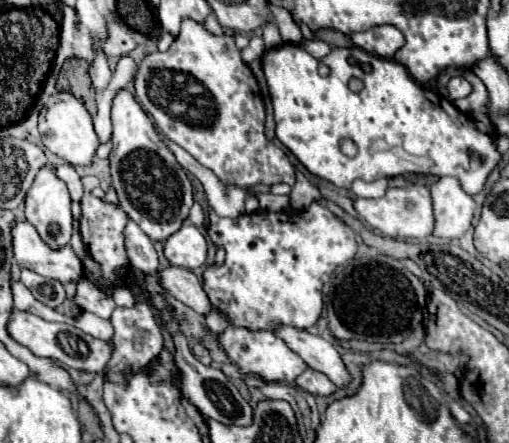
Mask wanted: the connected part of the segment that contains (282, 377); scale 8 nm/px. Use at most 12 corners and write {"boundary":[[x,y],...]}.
{"boundary":[[273,332],[219,336],[241,372],[293,384],[309,366]]}

